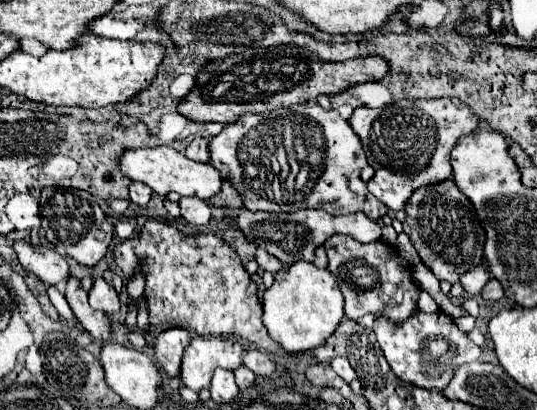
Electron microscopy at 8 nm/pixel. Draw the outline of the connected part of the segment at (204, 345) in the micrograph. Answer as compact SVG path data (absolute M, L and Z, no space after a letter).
M193 338L183 354L181 380L195 392L209 390L213 370L237 370L241 366L243 354L245 346L229 338Z

